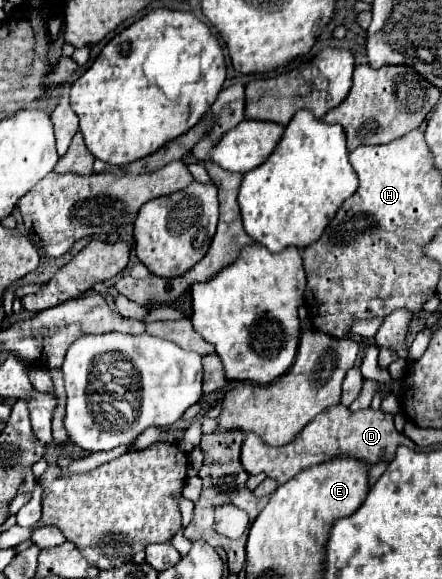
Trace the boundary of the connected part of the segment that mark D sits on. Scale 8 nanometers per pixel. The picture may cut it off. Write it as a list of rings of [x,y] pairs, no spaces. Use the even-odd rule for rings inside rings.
[[[333,405],[325,409],[321,415],[317,415],[297,437],[285,447],[269,447],[265,445],[255,433],[247,433],[243,449],[241,449],[241,463],[249,475],[265,473],[267,477],[275,479],[279,485],[293,479],[303,469],[309,469],[313,465],[319,465],[323,461],[331,461],[335,457],[355,457],[369,467],[383,461],[389,463],[395,457],[395,449],[399,445],[415,447],[417,445],[399,433],[393,423],[393,415],[389,413],[375,413],[373,409],[363,409],[357,413],[351,413],[343,405]]]

